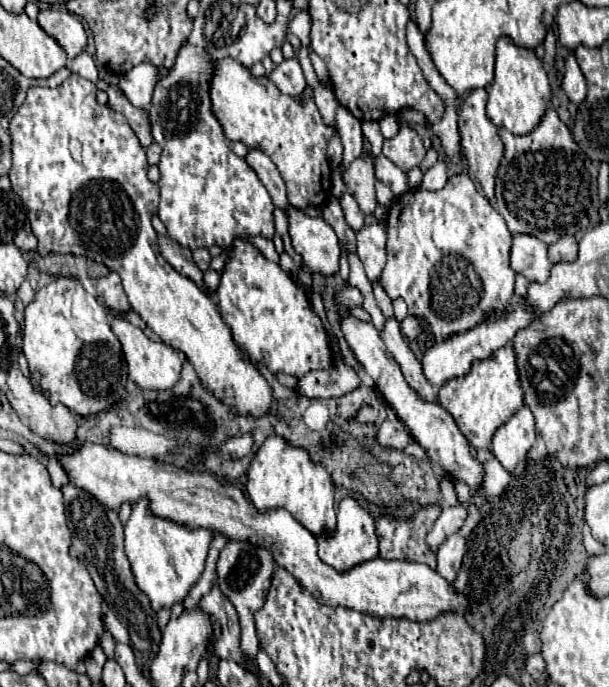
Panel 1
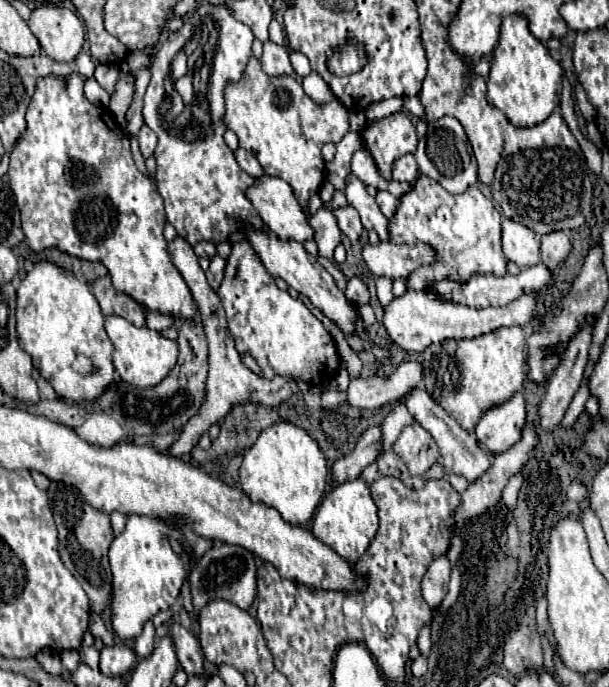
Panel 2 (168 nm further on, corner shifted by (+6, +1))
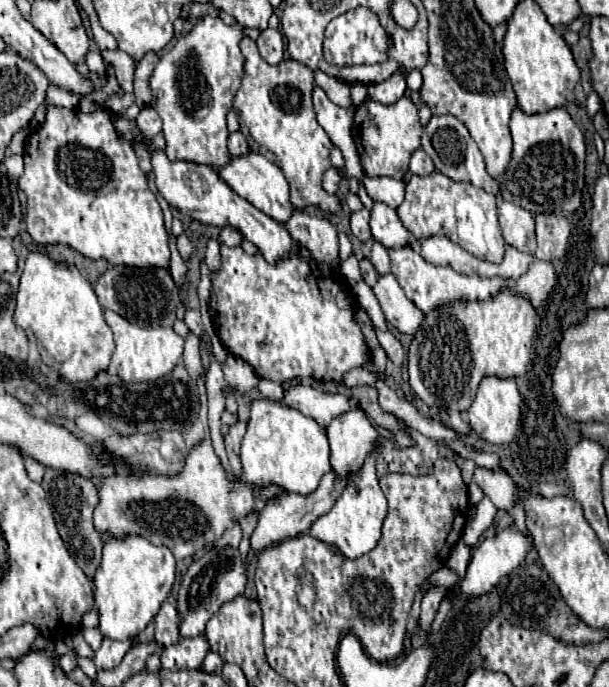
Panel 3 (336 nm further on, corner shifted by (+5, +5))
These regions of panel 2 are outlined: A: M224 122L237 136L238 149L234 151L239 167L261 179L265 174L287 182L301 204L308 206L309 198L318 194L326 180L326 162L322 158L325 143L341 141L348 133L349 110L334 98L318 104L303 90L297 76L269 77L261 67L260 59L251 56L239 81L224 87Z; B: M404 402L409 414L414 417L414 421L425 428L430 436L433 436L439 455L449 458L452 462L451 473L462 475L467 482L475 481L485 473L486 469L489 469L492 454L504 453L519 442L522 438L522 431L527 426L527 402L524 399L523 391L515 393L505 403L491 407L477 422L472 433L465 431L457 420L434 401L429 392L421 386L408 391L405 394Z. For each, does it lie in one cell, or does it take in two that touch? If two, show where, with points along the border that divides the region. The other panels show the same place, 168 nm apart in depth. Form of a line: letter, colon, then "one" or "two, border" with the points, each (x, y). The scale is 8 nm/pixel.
A: two, border (239, 147), (249, 150), (265, 173)
B: two, border (474, 432), (476, 441), (490, 455)

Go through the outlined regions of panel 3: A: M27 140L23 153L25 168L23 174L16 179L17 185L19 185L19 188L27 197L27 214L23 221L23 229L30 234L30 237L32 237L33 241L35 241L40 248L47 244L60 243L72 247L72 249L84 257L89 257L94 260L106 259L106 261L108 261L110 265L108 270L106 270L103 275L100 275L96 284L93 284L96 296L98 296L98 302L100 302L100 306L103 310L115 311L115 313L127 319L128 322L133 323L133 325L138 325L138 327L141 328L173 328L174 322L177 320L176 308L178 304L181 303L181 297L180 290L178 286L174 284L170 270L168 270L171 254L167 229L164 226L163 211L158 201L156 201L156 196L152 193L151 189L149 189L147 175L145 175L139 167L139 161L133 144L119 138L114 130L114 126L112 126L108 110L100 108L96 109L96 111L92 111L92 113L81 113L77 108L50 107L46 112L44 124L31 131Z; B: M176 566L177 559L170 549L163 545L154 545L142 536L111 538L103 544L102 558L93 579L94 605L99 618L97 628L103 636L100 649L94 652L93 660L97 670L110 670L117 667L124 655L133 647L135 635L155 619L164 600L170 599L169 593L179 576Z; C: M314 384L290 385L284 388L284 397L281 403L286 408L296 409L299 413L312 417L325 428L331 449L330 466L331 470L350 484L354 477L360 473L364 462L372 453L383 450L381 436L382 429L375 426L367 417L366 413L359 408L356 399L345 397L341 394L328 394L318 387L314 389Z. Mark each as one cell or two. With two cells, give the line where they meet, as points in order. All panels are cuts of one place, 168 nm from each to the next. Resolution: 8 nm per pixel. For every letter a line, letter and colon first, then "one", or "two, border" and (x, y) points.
A: two, border (110, 265), (126, 264), (141, 267), (157, 266), (167, 268)
B: two, border (103, 638), (114, 638), (116, 640), (132, 638)
C: two, border (358, 408), (350, 408), (338, 414), (325, 427)

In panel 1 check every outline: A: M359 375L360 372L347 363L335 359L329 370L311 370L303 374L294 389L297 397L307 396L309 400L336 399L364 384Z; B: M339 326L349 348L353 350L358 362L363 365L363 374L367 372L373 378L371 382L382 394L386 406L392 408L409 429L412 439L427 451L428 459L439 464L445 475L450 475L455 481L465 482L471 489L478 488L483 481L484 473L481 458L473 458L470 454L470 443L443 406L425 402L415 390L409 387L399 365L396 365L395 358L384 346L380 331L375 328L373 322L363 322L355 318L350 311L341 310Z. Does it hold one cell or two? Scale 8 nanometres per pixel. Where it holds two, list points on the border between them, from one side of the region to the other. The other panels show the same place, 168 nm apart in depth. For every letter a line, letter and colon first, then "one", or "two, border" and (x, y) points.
A: one
B: one

